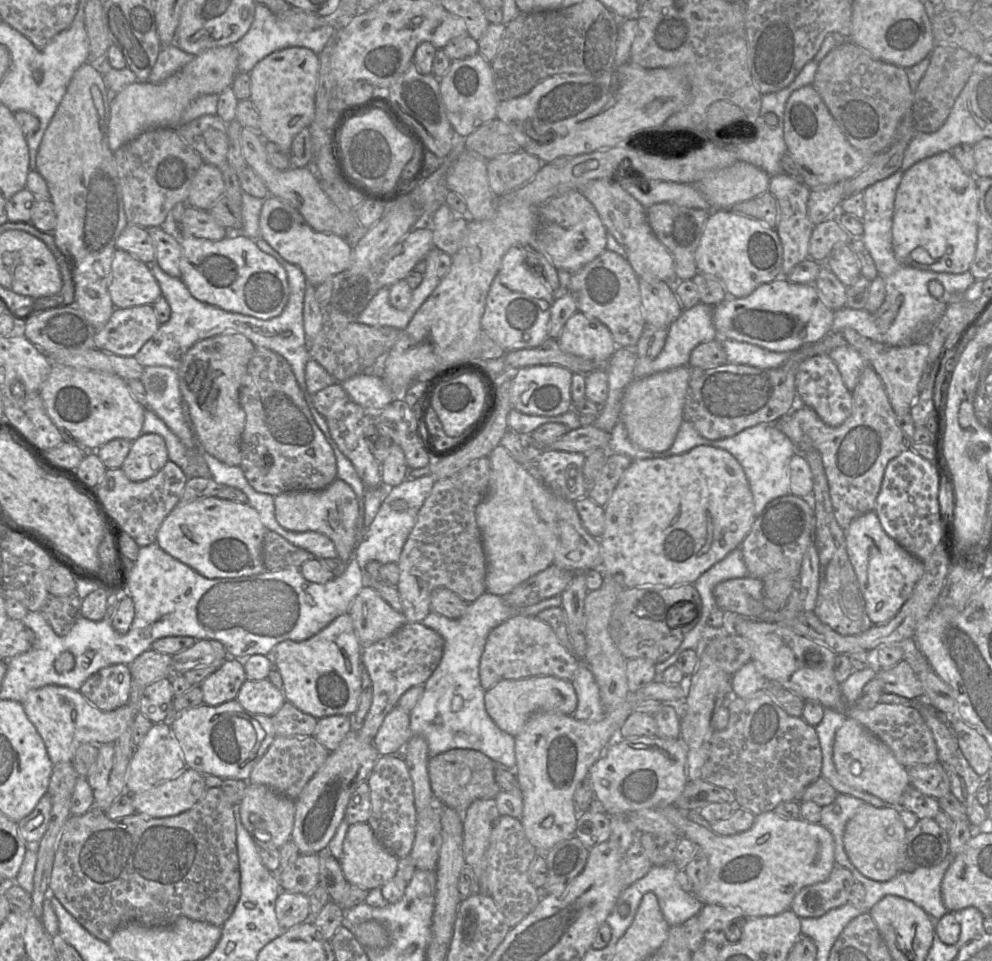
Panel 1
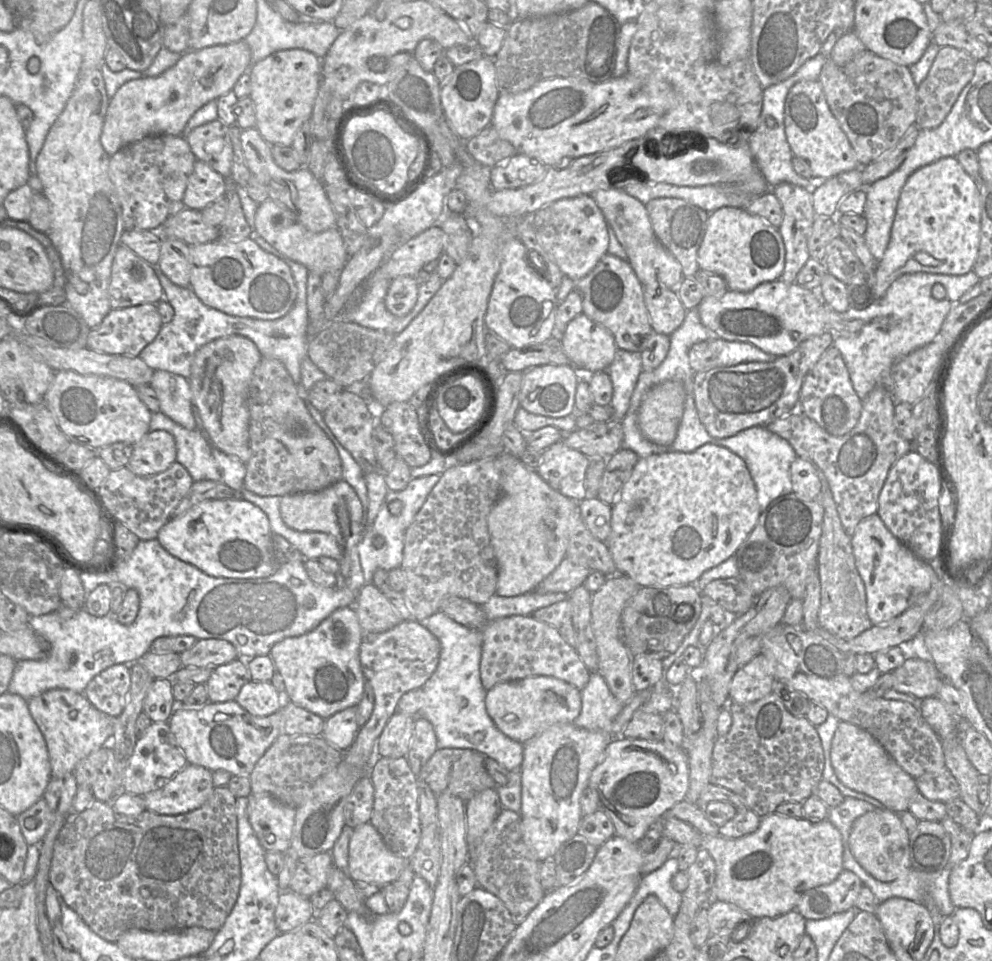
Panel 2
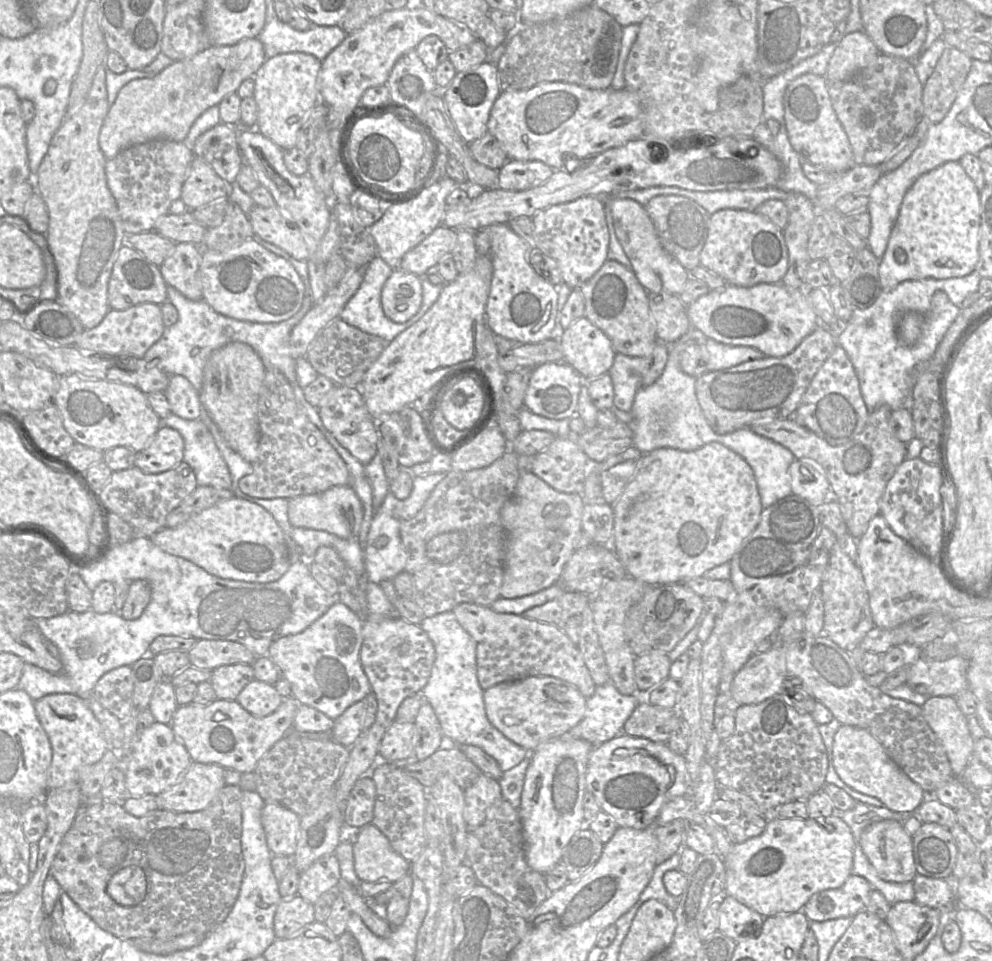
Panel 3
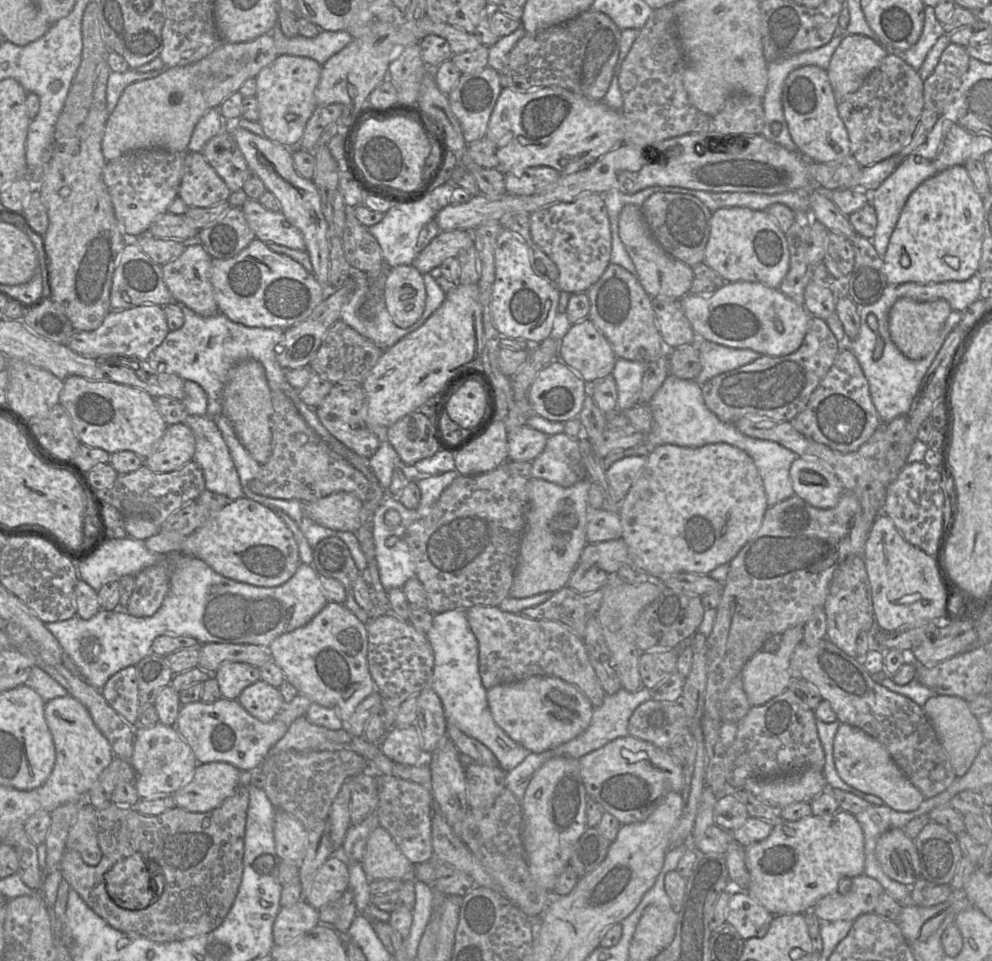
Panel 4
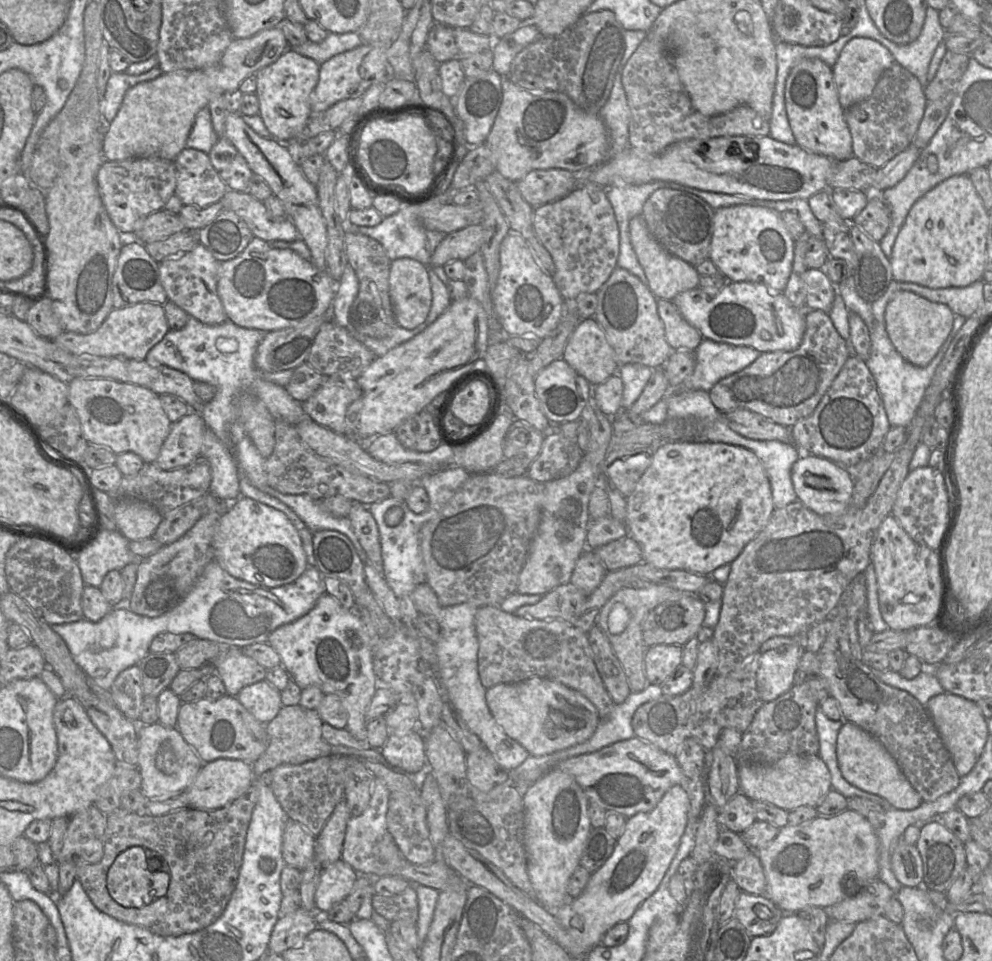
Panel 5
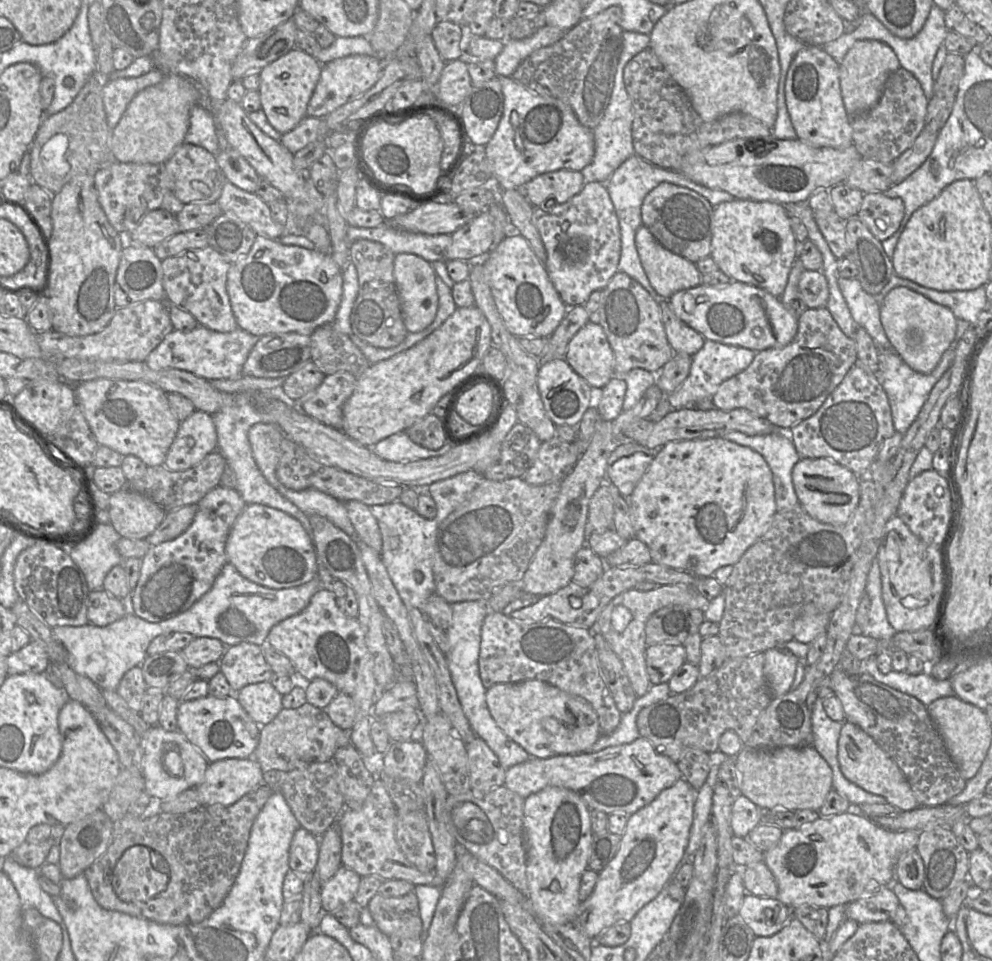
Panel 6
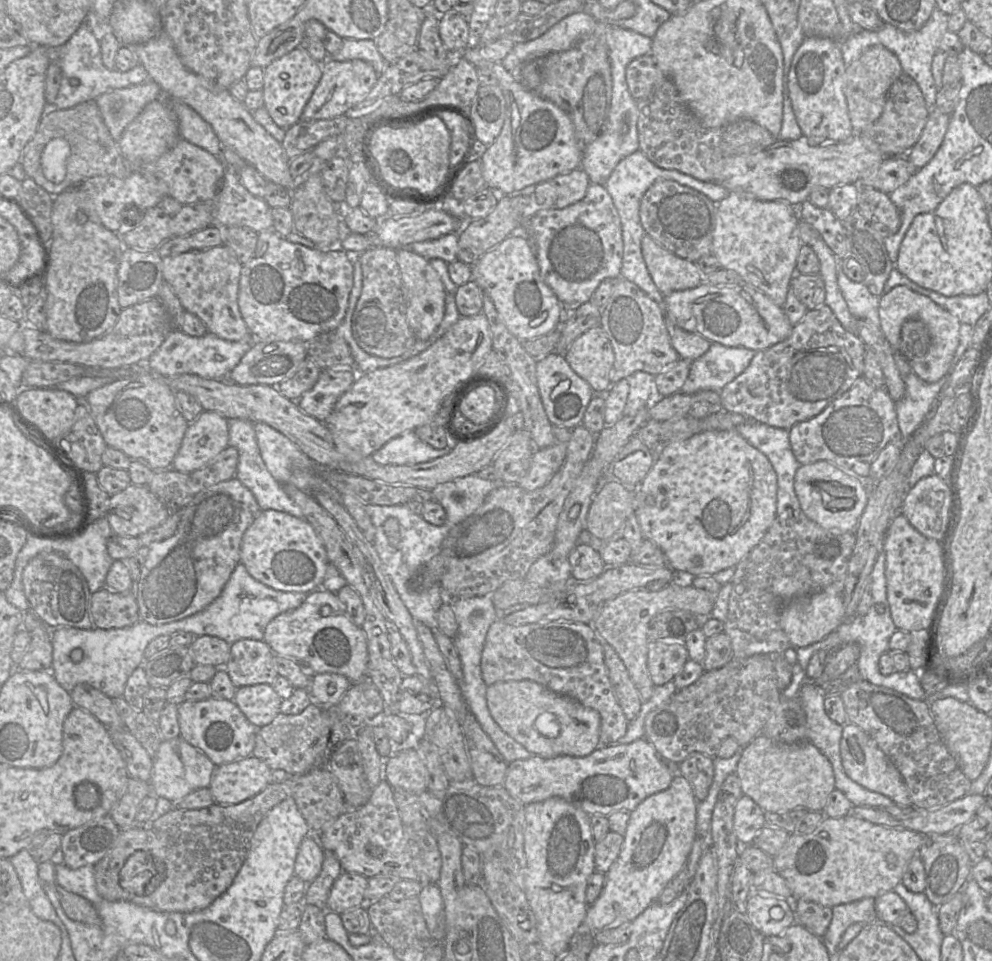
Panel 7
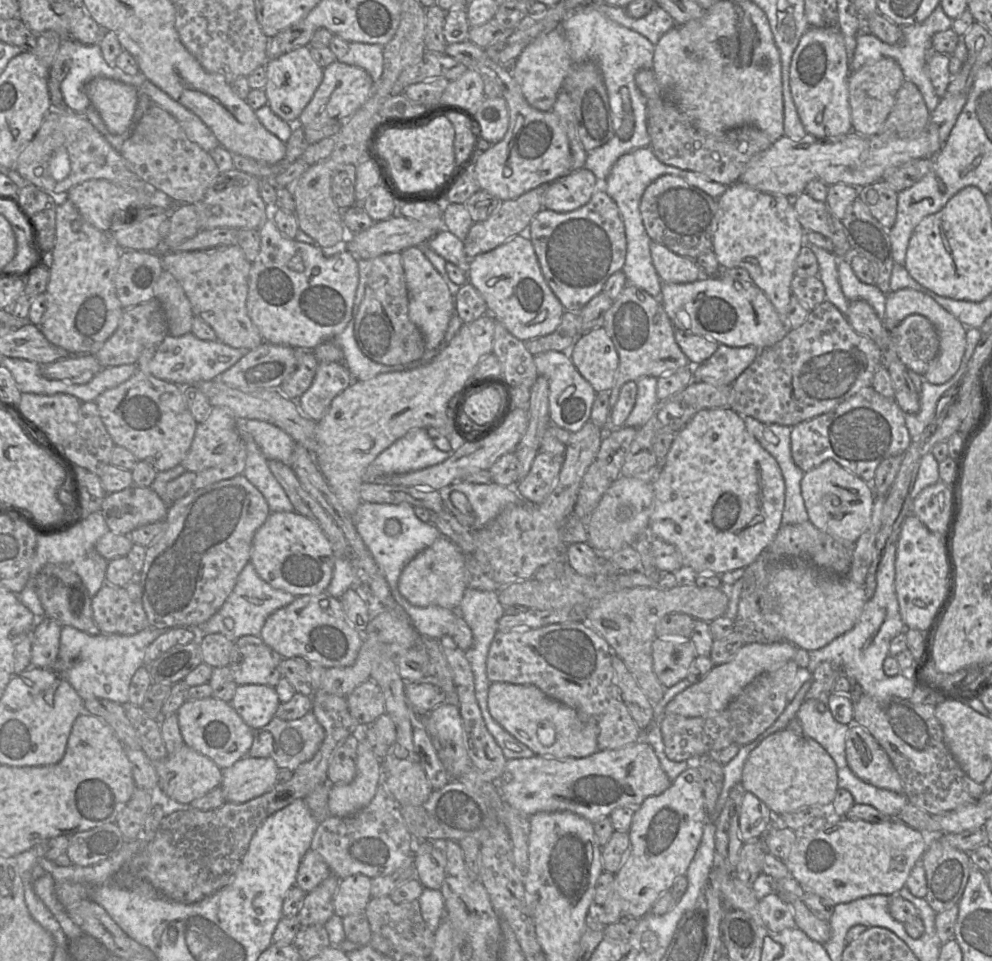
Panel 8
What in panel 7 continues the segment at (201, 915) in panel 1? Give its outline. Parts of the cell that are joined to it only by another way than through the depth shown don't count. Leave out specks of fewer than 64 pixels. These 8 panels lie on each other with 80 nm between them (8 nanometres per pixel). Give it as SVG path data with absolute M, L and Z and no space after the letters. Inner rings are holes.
M289 776L279 783L268 784L260 793L238 804L213 804L206 808L181 810L173 808L155 821L136 824L119 830L119 835L106 855L94 865L98 894L107 901L128 901L157 912L193 913L204 910L222 895L233 883L249 851L251 838L263 817L275 805L292 796L295 777ZM136 851L149 853L161 860L166 867L163 882L148 895L137 896L124 890L119 884L119 872L125 861Z

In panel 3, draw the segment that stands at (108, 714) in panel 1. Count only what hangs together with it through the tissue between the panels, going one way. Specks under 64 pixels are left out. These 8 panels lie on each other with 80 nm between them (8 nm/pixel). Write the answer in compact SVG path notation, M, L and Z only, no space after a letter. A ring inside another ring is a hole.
M48 694L35 700L34 707L52 747L46 790L61 787L68 782L78 782L81 769L99 761L108 749L98 720L86 701L74 694Z

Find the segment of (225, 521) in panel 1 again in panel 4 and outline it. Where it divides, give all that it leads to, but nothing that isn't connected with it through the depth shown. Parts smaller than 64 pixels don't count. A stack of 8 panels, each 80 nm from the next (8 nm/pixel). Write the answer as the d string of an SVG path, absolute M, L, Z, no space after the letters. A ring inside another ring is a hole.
M248 497L231 500L228 505L213 513L201 527L187 536L160 531L144 542L151 552L193 556L206 562L222 576L260 587L280 586L293 576L300 564L298 545L282 519L269 507Z

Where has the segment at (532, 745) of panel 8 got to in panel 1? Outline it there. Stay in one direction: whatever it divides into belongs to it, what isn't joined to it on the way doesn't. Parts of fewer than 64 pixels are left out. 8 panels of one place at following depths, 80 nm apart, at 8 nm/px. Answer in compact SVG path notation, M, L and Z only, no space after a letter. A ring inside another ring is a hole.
M555 676L501 680L486 690L484 699L486 710L495 724L513 737L521 732L532 714L554 712L574 715L578 704L576 690L572 682Z

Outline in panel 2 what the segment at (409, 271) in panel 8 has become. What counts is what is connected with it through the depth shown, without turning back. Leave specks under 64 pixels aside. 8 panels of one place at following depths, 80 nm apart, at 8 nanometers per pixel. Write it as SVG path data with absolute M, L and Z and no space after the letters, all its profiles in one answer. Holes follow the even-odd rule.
M399 276L391 280L386 297L386 309L397 317L406 316L418 298L419 285L414 277Z

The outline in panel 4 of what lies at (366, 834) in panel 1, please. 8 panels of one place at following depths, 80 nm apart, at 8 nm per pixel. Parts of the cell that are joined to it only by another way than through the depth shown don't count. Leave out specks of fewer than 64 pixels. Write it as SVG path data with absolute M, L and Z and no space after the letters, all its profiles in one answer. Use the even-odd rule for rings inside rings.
M381 826L368 837L360 863L369 880L405 880L412 875L414 867Z

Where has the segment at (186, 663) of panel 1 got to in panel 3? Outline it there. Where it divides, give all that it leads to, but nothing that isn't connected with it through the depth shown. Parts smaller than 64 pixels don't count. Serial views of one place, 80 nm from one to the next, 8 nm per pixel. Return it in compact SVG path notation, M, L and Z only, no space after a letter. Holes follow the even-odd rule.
M198 640L188 651L190 665L201 670L215 670L223 665L249 664L257 658L243 644L228 640Z

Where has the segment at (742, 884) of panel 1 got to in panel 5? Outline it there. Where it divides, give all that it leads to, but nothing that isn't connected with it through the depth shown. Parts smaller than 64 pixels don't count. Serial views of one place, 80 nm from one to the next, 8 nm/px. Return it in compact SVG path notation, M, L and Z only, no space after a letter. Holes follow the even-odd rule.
M846 809L835 816L816 816L799 825L786 825L768 846L753 850L762 864L766 877L765 895L785 913L816 906L825 908L848 898L843 890L846 878L857 879L857 893L869 882L878 879L879 840L867 818L856 811Z

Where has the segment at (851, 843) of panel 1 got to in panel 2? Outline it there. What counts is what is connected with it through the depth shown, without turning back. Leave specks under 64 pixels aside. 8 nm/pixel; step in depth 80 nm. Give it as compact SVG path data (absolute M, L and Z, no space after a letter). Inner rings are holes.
M876 808L854 821L849 848L855 860L868 874L881 882L891 882L913 869L909 855L909 834L902 824L900 814Z

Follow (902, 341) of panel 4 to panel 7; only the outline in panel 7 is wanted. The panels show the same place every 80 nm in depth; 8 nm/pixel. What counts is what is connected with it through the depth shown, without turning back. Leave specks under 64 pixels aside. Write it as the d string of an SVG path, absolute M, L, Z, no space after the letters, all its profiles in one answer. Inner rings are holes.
M896 286L880 296L879 318L880 329L895 351L898 351L900 345L903 323L908 319L922 321L929 330L931 345L923 357L909 361L912 371L927 383L938 382L949 373L960 340L961 323L957 317L933 302L929 297L919 294L907 286Z

